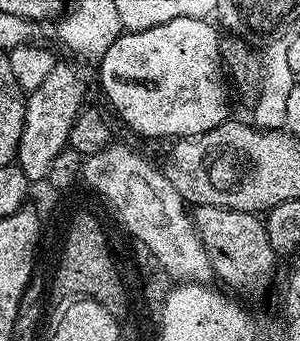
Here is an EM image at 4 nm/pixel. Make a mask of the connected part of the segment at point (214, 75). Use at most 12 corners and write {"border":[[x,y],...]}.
{"border":[[205,17],[119,32],[98,81],[142,137],[231,116]]}

